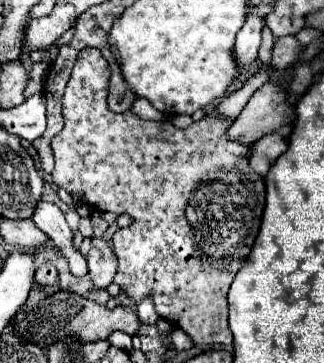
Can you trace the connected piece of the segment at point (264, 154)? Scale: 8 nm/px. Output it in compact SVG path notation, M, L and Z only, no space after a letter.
M278 133L266 135L258 139L252 145L252 157L250 157L250 169L256 171L258 175L266 175L272 163L288 149L288 139L284 139Z

